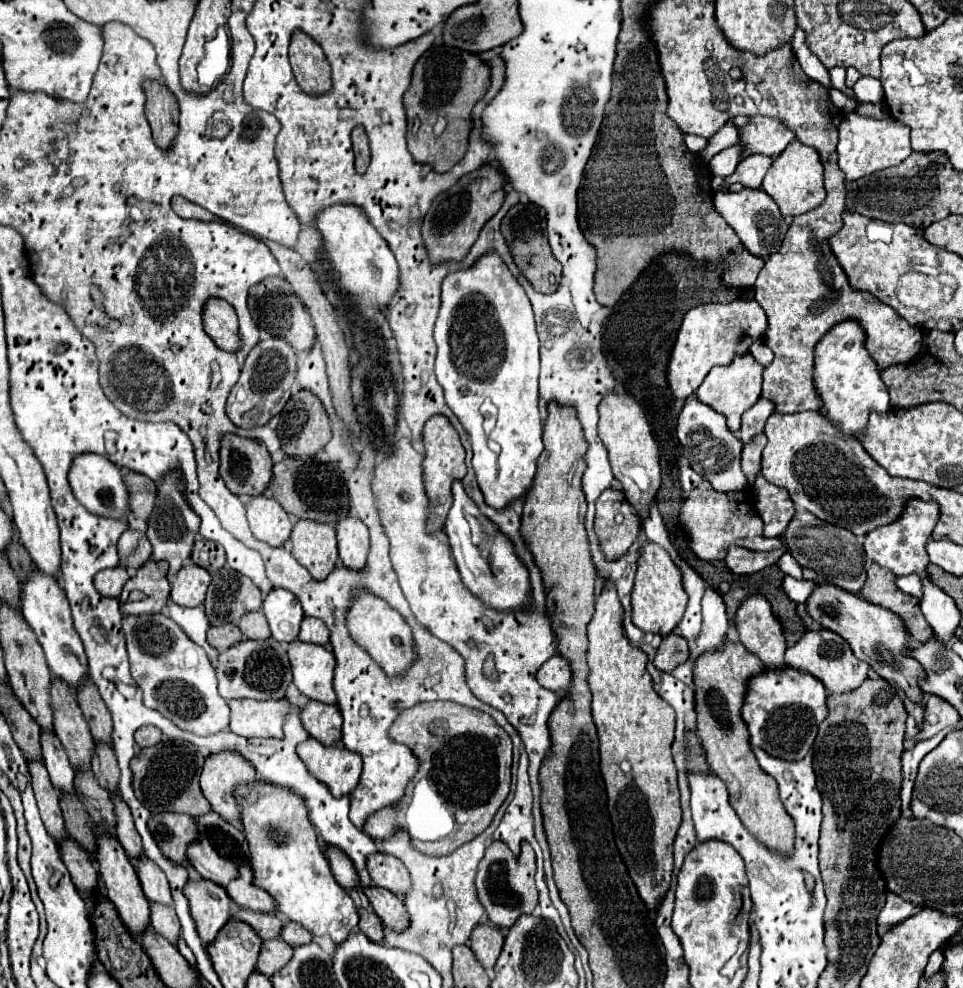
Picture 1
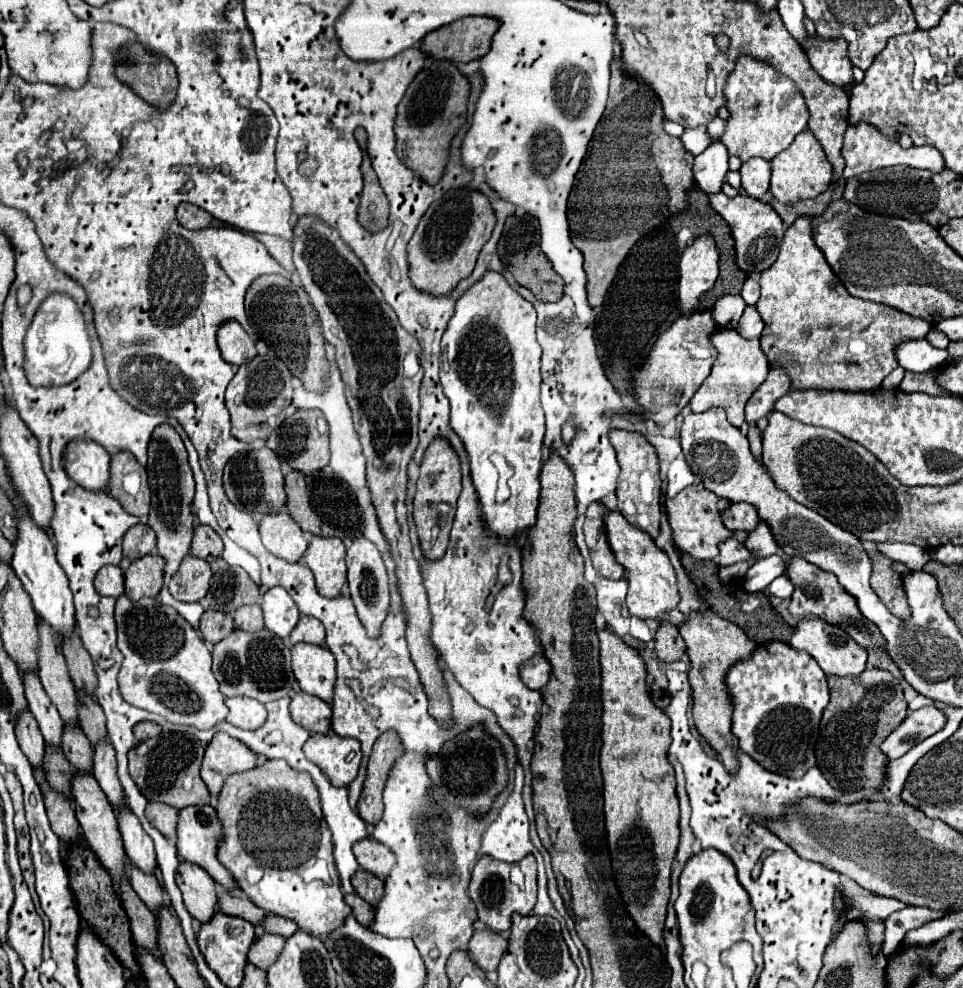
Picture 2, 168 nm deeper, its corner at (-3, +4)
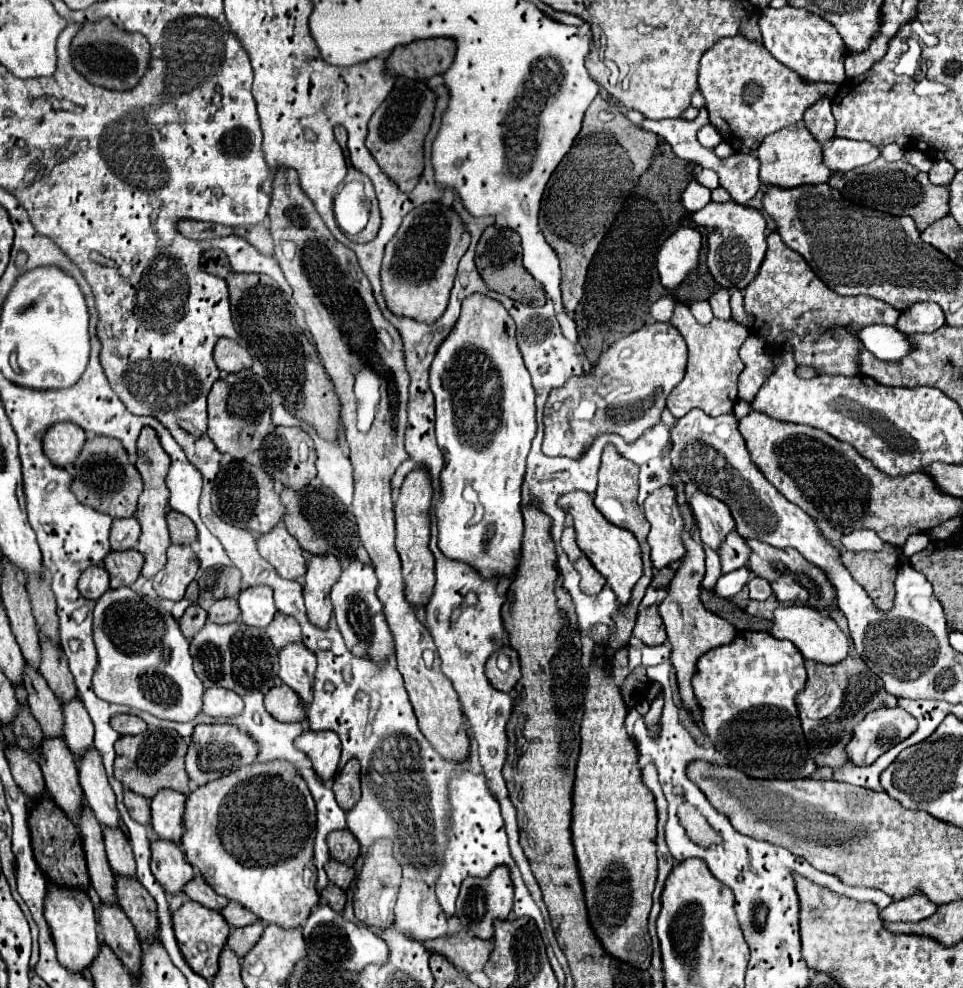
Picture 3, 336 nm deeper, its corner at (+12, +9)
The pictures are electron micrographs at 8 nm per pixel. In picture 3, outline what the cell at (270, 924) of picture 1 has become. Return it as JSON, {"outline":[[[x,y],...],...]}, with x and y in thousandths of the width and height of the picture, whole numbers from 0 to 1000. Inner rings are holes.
{"outline":[[[204,885],[204,887],[201,887],[201,893],[197,893],[197,895],[191,899],[191,905],[195,905],[197,911],[201,911],[201,913],[206,913],[206,915],[212,915],[214,919],[220,919],[220,921],[226,921],[226,923],[237,915],[237,909],[224,905],[224,903],[214,895],[214,891],[212,891],[208,885]]]}

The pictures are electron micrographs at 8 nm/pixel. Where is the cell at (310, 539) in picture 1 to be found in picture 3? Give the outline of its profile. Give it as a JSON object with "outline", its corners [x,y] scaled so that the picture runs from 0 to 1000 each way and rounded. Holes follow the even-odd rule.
{"outline":[[[318,559],[318,581],[314,585],[316,611],[324,632],[336,636],[345,623],[343,597],[345,589],[353,583],[355,571],[347,561],[322,561]]]}

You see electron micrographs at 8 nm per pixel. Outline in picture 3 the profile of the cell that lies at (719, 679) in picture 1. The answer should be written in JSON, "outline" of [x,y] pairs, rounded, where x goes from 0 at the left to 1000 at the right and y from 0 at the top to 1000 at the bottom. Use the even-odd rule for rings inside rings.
{"outline":[[[702,492],[704,494],[704,510],[708,512],[708,518],[710,518],[710,528],[712,528],[712,538],[708,543],[710,551],[712,551],[712,563],[708,565],[708,571],[706,575],[702,577],[702,583],[698,585],[696,589],[696,597],[694,597],[694,603],[692,607],[683,613],[685,617],[685,623],[687,623],[687,630],[692,634],[692,642],[694,642],[694,650],[698,654],[698,662],[696,662],[696,670],[698,674],[702,676],[702,684],[704,684],[704,696],[706,696],[706,706],[708,706],[708,713],[710,717],[721,725],[725,727],[729,721],[727,721],[727,713],[723,711],[721,706],[721,698],[719,698],[719,684],[723,682],[723,670],[727,664],[731,664],[733,660],[746,656],[746,654],[752,654],[752,652],[758,652],[764,644],[764,638],[762,634],[735,619],[729,609],[727,609],[727,589],[731,585],[731,555],[727,553],[727,549],[723,547],[723,532],[721,532],[721,526],[719,526],[719,520],[714,516],[714,506],[710,502],[710,492]]]}

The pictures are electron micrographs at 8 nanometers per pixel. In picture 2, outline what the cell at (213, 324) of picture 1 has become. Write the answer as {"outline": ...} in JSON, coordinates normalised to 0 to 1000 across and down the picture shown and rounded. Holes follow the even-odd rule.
{"outline":[[[234,327],[229,333],[227,333],[227,353],[229,353],[229,359],[236,367],[240,369],[252,369],[252,367],[259,367],[265,359],[267,359],[267,353],[265,353],[265,345],[252,335],[252,331],[248,327]]]}

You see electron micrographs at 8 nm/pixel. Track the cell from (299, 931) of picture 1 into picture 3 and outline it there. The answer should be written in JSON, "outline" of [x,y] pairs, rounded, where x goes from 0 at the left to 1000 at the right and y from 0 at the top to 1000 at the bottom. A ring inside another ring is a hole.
{"outline":[[[239,913],[239,915],[231,921],[231,927],[233,927],[233,931],[235,931],[241,939],[258,937],[258,935],[264,935],[264,933],[268,933],[268,931],[270,931],[264,923],[255,921],[255,919],[253,919],[253,917],[249,917],[247,913]]]}

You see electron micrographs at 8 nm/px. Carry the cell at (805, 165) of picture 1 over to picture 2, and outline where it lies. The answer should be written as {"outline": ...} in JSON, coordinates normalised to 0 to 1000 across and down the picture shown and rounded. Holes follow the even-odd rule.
{"outline":[[[832,133],[826,143],[811,153],[803,163],[801,163],[801,195],[805,201],[813,203],[813,205],[823,205],[830,201],[844,201],[850,195],[859,193],[863,183],[865,183],[865,169],[857,159],[855,149],[850,147],[850,143],[842,137],[842,133]]]}

